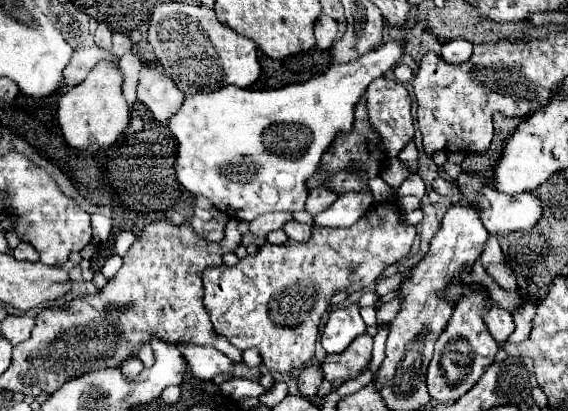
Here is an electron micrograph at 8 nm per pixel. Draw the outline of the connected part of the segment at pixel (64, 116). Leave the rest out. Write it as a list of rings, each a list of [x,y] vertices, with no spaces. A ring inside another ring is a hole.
[[[98,62],[78,86],[70,88],[58,102],[58,122],[66,142],[78,150],[98,150],[112,146],[130,122],[130,106],[122,94],[122,74],[112,62]]]

